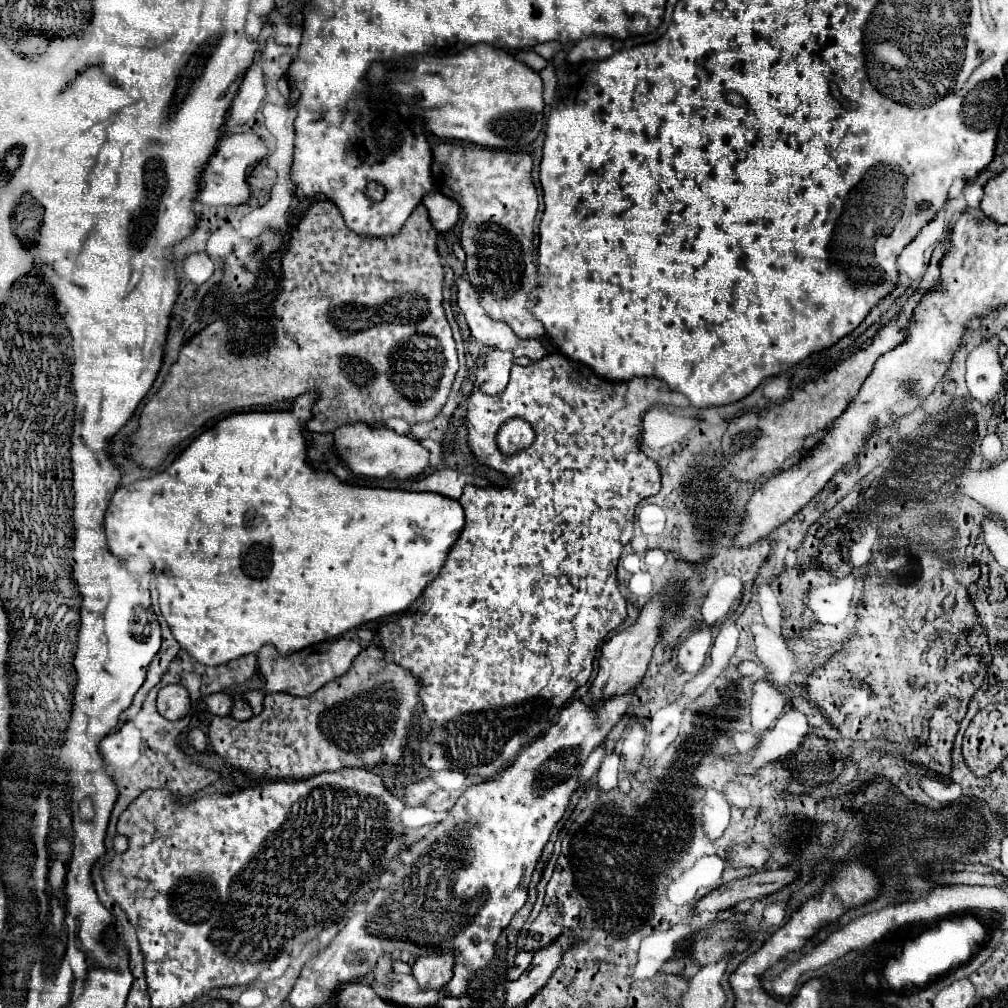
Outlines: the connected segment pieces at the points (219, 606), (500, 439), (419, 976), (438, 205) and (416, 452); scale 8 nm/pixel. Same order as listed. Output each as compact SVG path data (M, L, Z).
M305 392L295 398L293 408L277 410L277 412L241 412L231 414L219 420L213 428L199 434L175 460L173 464L153 478L137 480L133 484L121 486L111 504L109 514L105 516L105 532L107 546L111 554L117 558L129 556L145 556L155 570L157 590L159 590L159 608L163 618L167 620L175 640L185 648L193 660L205 666L219 666L229 660L259 652L265 644L273 644L281 656L295 654L311 644L337 638L351 628L359 628L363 624L395 616L407 610L415 598L423 592L423 588L437 578L443 568L447 554L457 542L463 530L463 508L459 500L435 494L435 492L405 492L405 490L383 490L383 488L365 488L342 482L329 471L315 470L307 462L309 440L305 438L307 422L313 418L313 406L317 402L317 392Z
M521 418L507 420L497 432L497 446L503 454L515 454L527 448L535 440L535 432L531 432L531 424Z
M421 956L413 964L411 974L421 990L443 990L453 976L451 956Z
M431 192L429 196L425 196L423 204L429 210L429 220L431 220L435 230L449 232L449 230L453 230L457 226L461 208L459 208L459 204L455 200L447 198L447 196L439 194L439 192Z
M347 424L335 430L335 448L339 456L349 464L349 468L359 476L371 478L397 478L409 480L423 474L429 468L429 450L421 446L419 440L401 436L395 430L385 426L367 426L367 424Z

